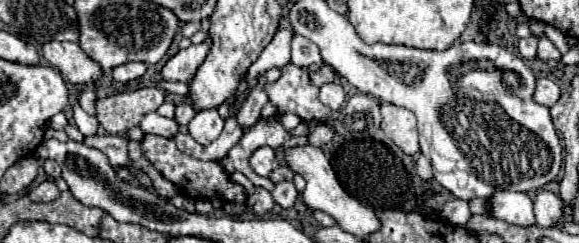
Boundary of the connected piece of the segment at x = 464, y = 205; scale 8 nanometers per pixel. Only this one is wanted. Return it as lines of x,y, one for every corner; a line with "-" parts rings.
452,199
444,205
440,217
446,221
446,223
452,223
452,225
460,225
460,227
466,227
468,219
470,219
470,207
468,207
468,201
462,201
462,199

